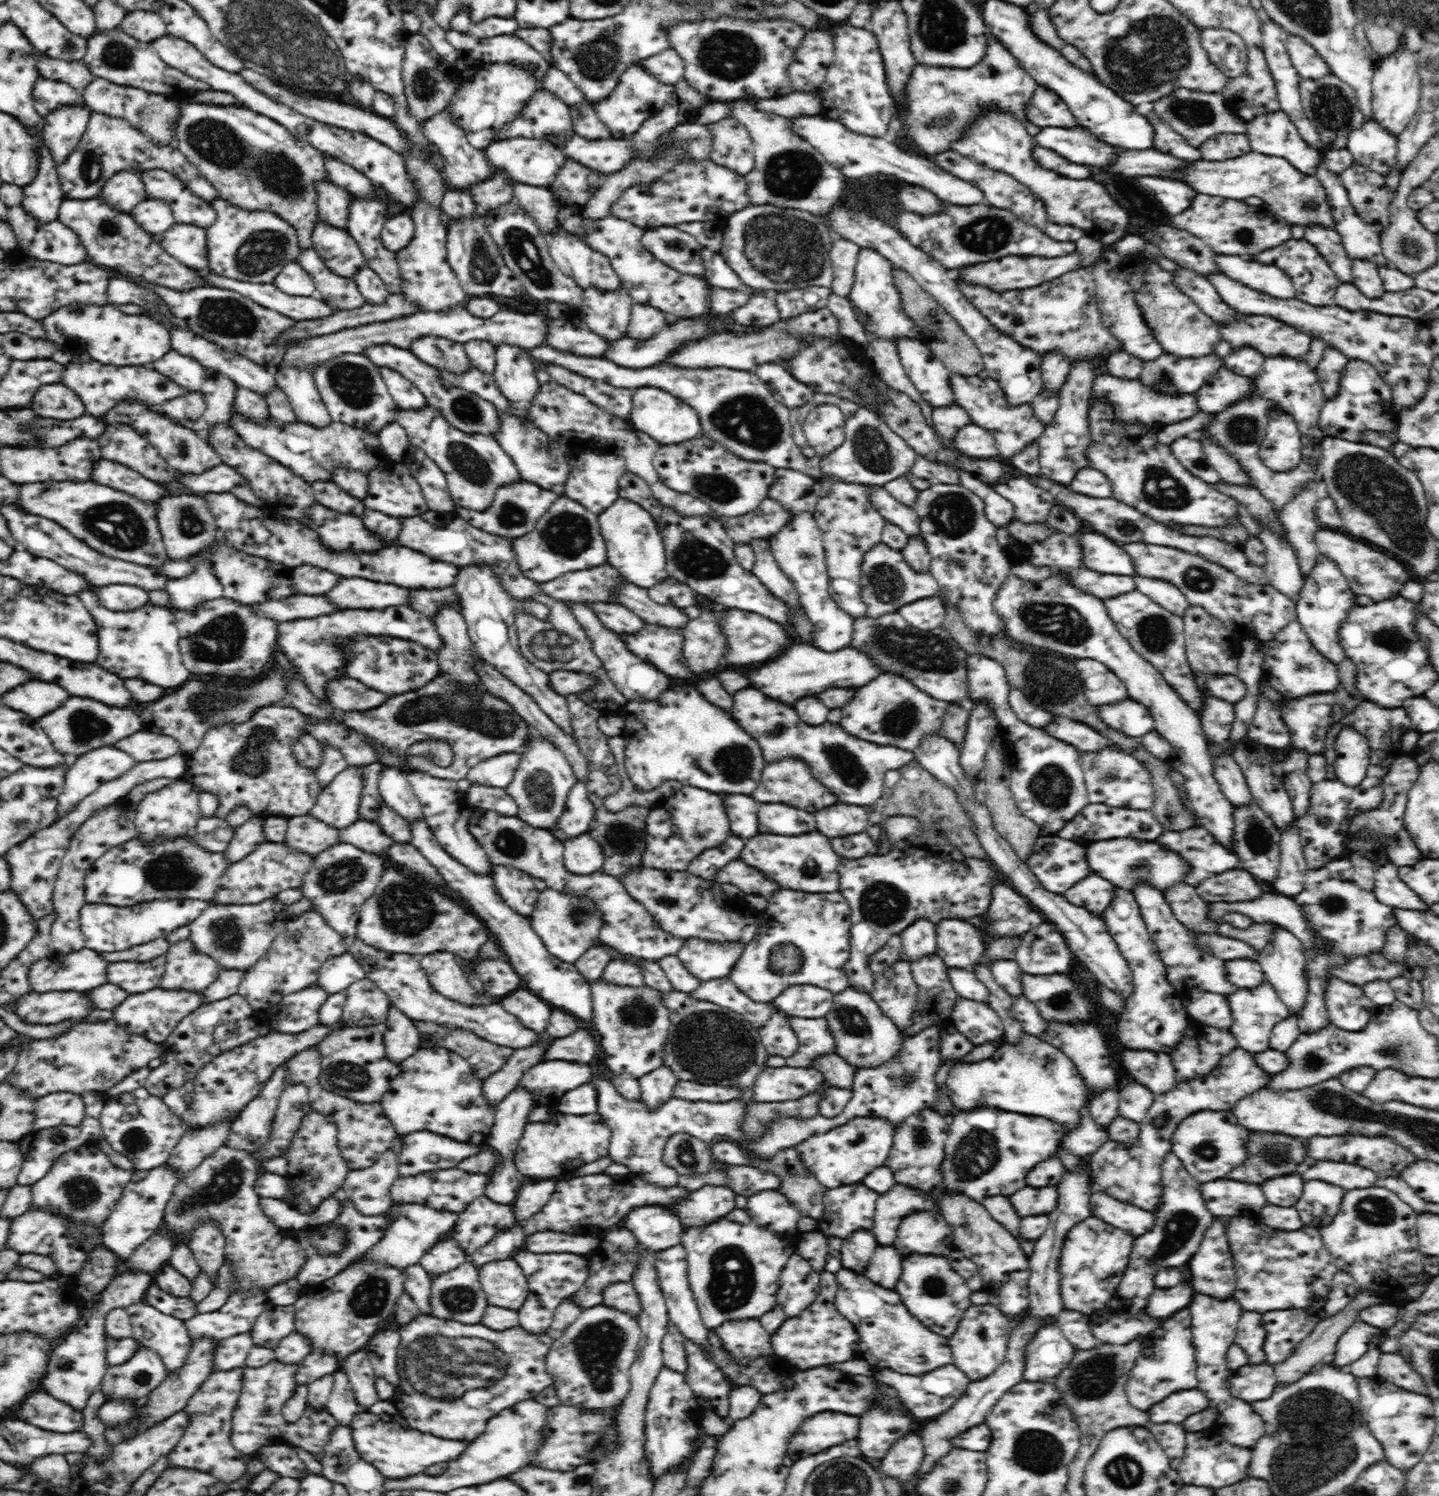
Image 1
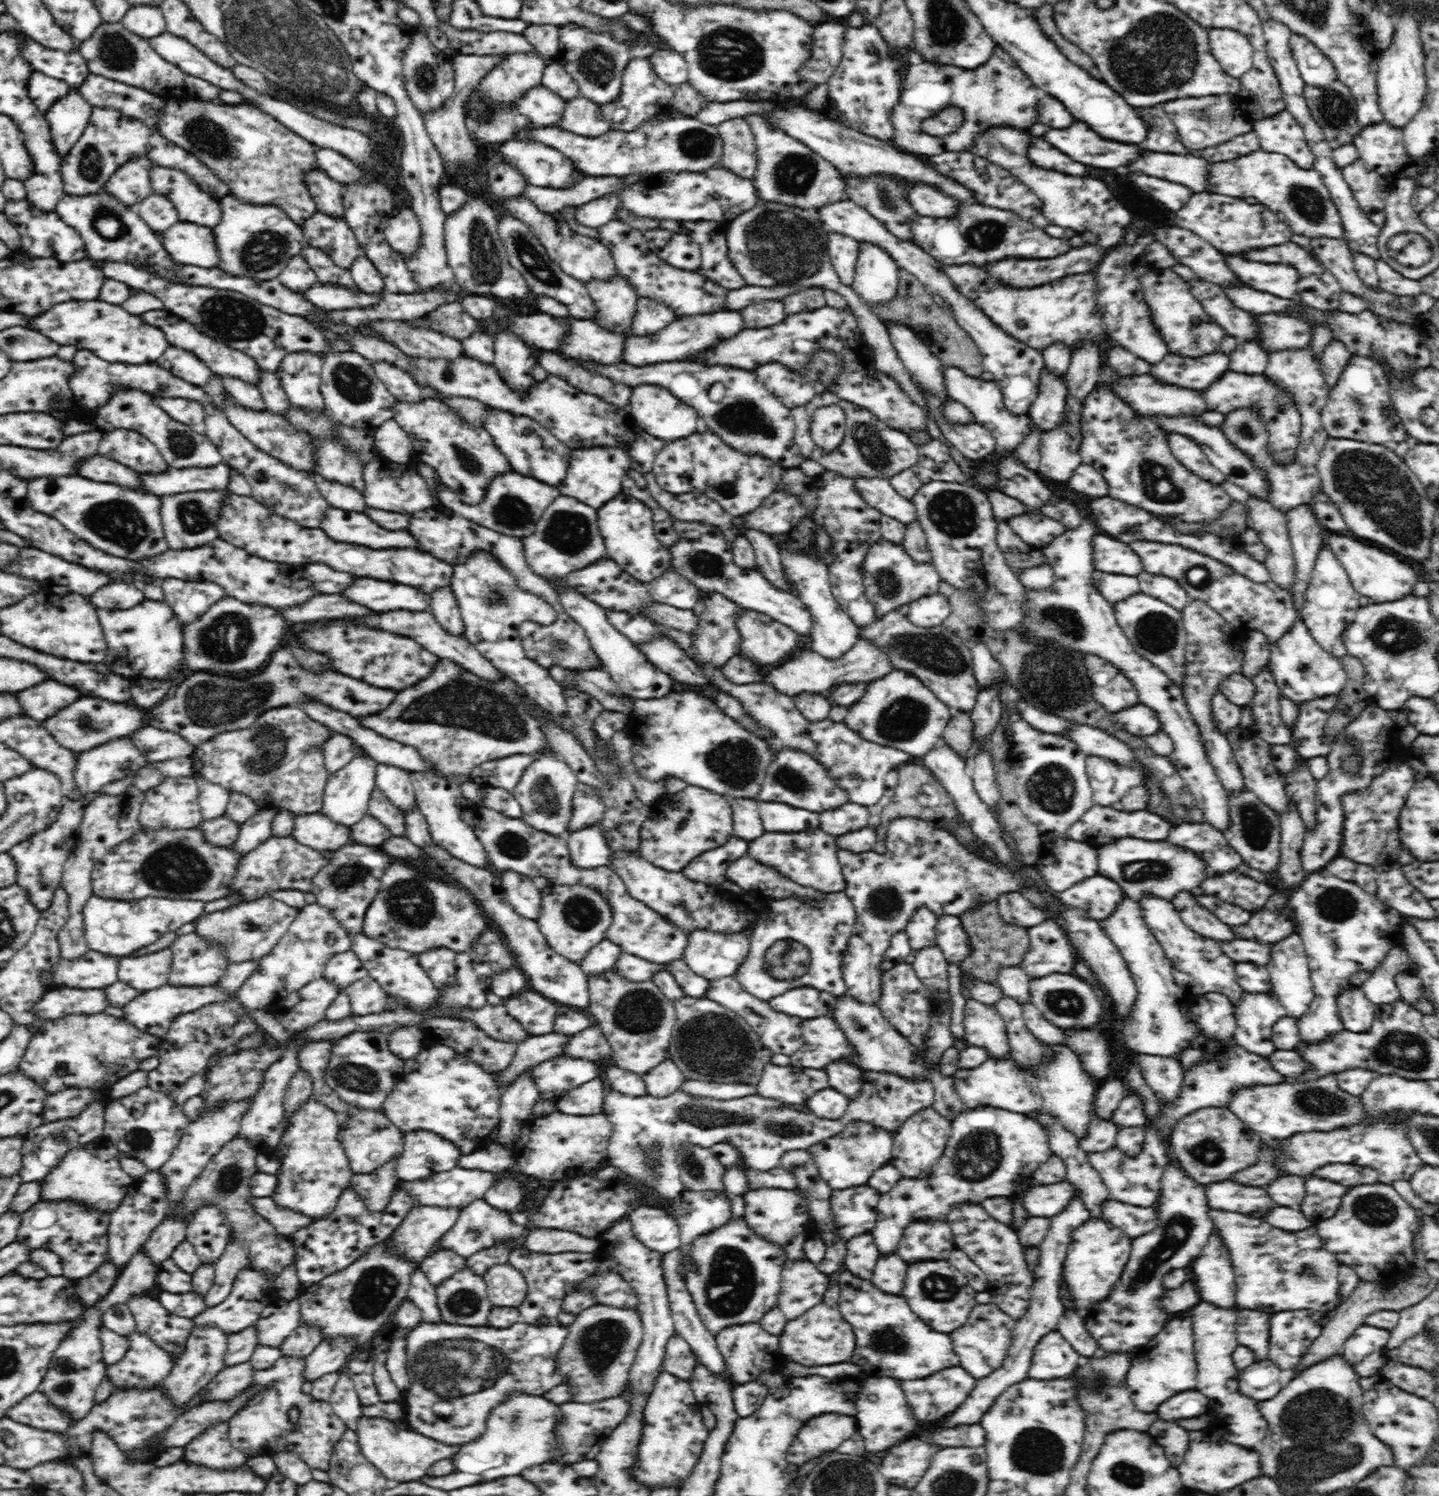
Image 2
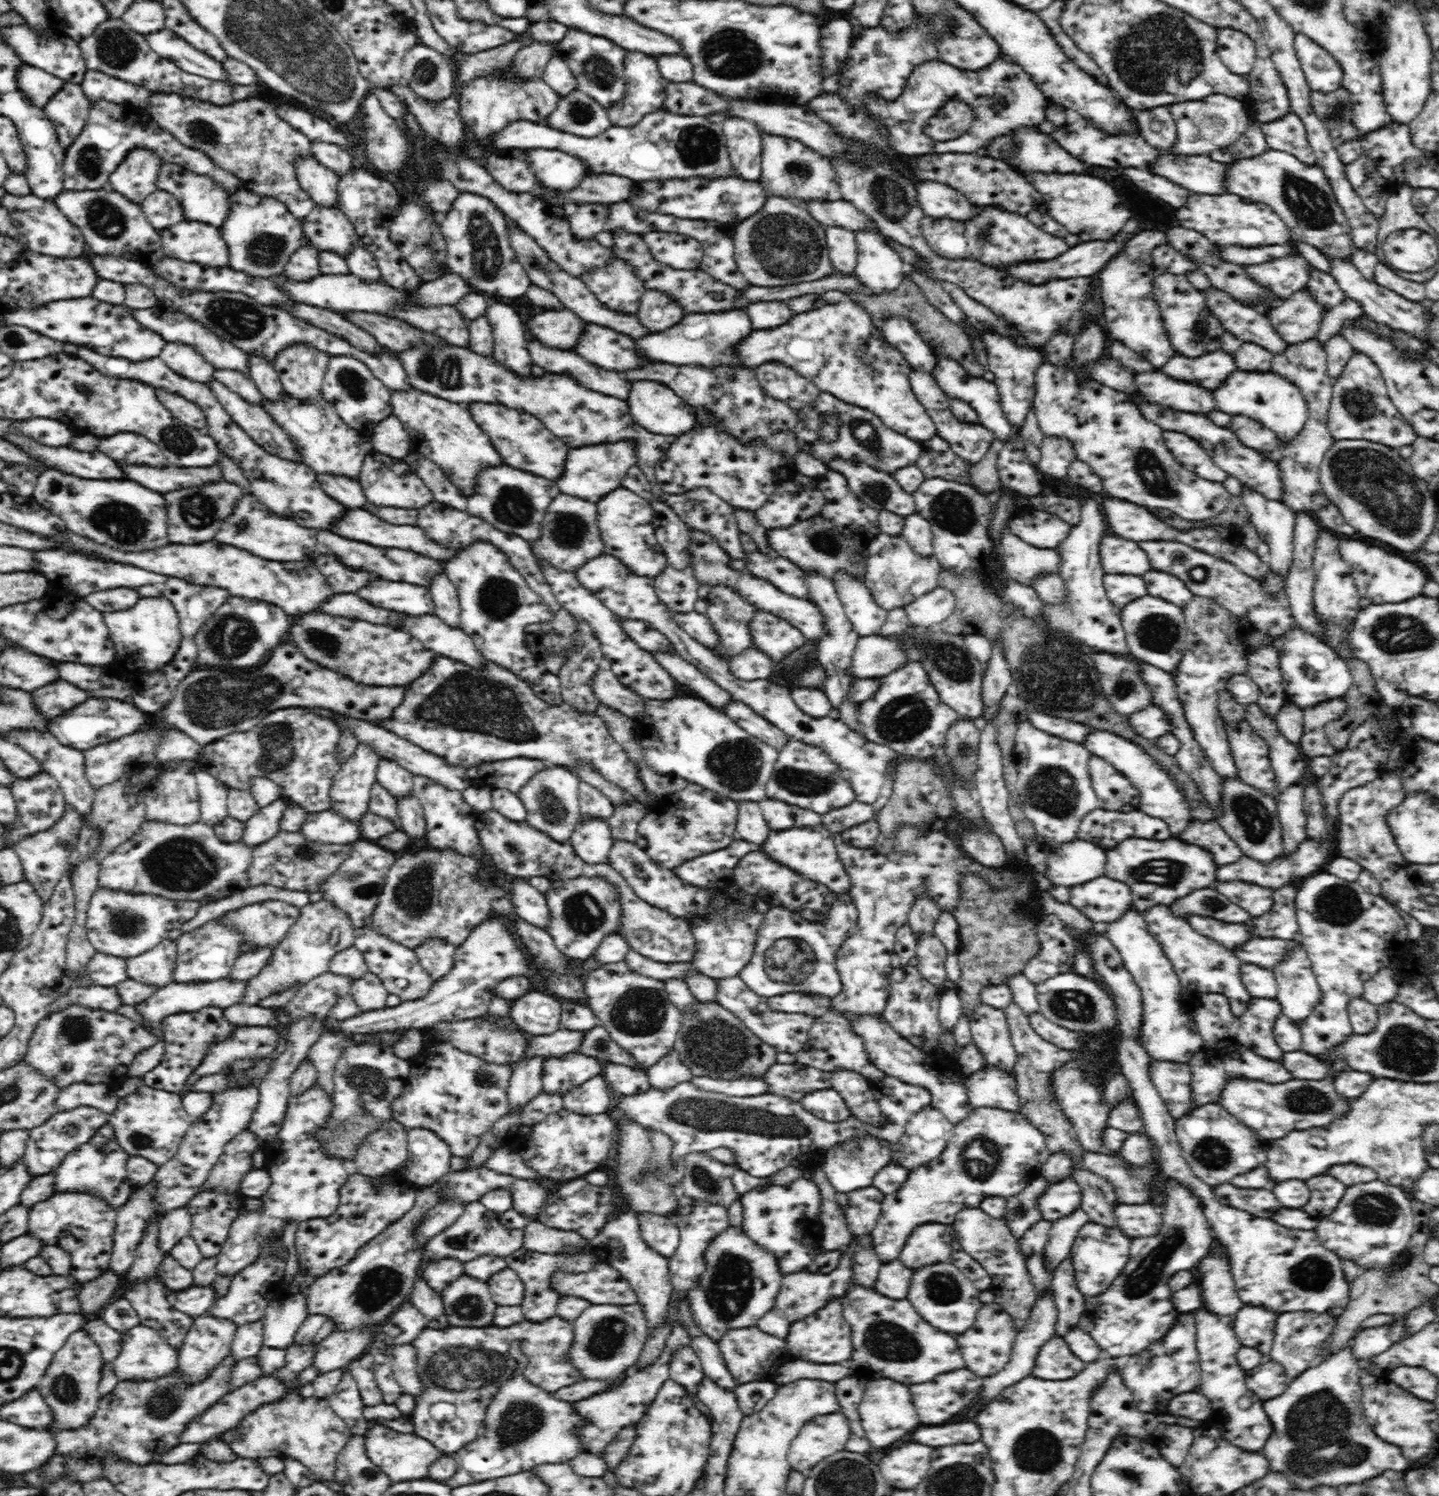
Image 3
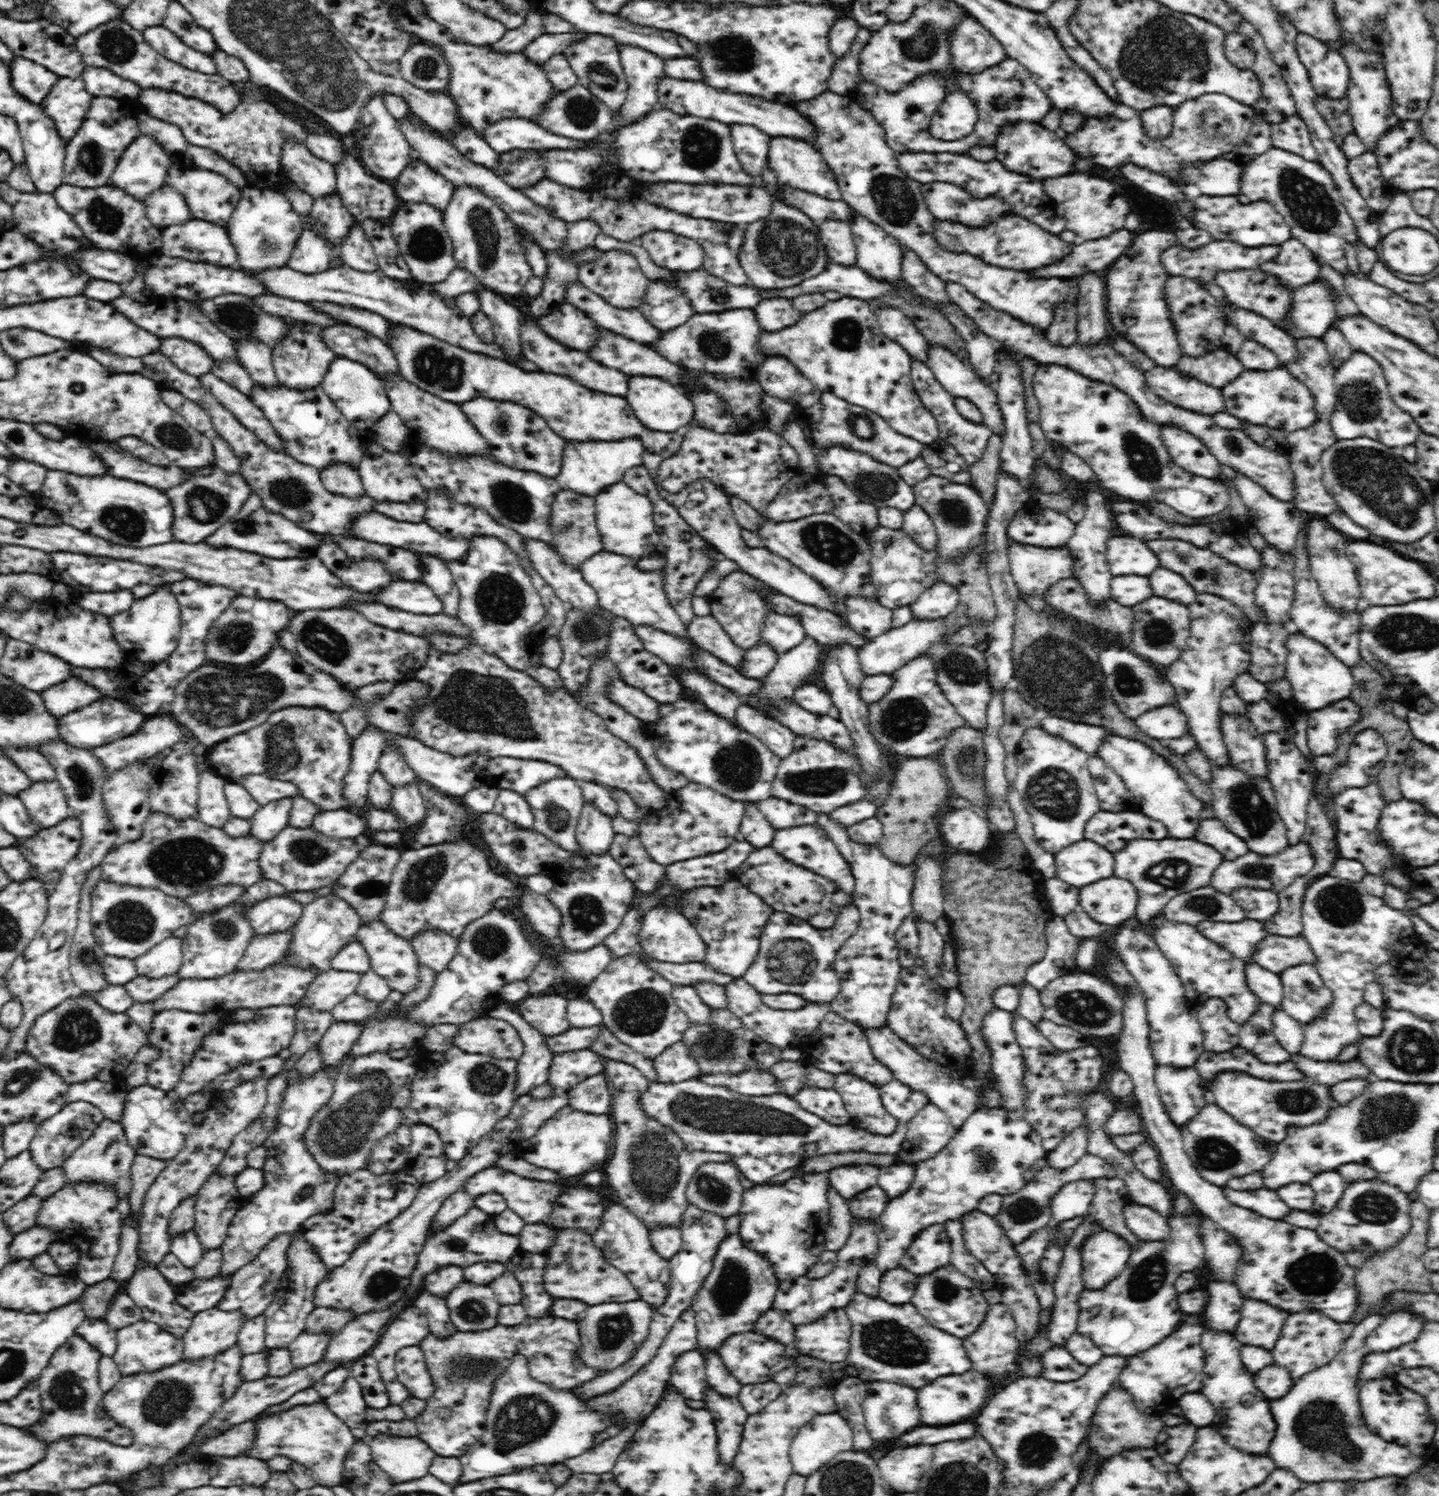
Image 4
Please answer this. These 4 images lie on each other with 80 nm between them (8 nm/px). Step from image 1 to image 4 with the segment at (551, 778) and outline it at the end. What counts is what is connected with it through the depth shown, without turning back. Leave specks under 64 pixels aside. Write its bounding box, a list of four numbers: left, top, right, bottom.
[523,776,585,853]

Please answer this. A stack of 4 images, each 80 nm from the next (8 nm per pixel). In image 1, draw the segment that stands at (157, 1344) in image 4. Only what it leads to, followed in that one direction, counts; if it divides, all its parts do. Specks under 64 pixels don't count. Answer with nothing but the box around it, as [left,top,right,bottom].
[98,1342,167,1402]

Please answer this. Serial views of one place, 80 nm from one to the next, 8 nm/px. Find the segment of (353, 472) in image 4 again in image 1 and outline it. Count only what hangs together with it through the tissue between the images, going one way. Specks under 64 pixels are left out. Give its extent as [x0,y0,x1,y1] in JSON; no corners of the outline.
[311,481,366,517]

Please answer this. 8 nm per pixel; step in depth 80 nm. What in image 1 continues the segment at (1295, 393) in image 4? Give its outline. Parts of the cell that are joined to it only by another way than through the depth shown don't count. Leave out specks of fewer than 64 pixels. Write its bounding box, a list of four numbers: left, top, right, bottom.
[1196,366,1301,472]

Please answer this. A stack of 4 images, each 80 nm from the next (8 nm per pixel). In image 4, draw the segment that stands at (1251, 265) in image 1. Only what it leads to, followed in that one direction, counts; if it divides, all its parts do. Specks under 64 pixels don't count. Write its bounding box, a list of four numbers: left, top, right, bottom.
[1259,238,1319,291]

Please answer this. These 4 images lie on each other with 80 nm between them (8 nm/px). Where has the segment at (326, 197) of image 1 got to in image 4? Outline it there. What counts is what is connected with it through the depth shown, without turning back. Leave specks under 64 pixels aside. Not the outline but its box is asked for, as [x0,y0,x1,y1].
[282,140,337,199]

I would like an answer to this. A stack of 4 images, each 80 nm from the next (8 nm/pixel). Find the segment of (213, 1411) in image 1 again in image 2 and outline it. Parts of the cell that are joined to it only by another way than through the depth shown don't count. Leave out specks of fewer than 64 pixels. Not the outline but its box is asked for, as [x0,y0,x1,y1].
[183,1362,254,1470]

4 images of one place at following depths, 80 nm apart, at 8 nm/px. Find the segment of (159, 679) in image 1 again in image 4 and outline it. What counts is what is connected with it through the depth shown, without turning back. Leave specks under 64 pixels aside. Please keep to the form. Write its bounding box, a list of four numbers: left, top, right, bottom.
[109,583,182,668]

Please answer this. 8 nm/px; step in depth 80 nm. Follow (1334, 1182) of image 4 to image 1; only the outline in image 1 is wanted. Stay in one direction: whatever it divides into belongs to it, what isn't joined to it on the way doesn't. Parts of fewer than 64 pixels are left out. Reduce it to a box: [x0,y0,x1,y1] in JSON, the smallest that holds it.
[1296,1182,1344,1228]

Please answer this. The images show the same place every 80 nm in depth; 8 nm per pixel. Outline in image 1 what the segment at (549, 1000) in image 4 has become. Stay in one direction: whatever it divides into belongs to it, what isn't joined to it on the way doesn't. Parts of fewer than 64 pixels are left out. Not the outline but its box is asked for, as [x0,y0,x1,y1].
[497,988,554,1036]

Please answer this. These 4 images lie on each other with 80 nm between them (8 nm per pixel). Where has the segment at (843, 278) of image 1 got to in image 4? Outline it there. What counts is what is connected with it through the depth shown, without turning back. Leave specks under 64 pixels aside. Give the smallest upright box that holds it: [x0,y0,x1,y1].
[816,220,857,266]

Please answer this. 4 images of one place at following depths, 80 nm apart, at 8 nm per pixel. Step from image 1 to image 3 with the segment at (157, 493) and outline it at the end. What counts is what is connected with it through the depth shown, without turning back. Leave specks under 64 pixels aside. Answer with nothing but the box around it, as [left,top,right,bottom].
[4,432,126,480]

